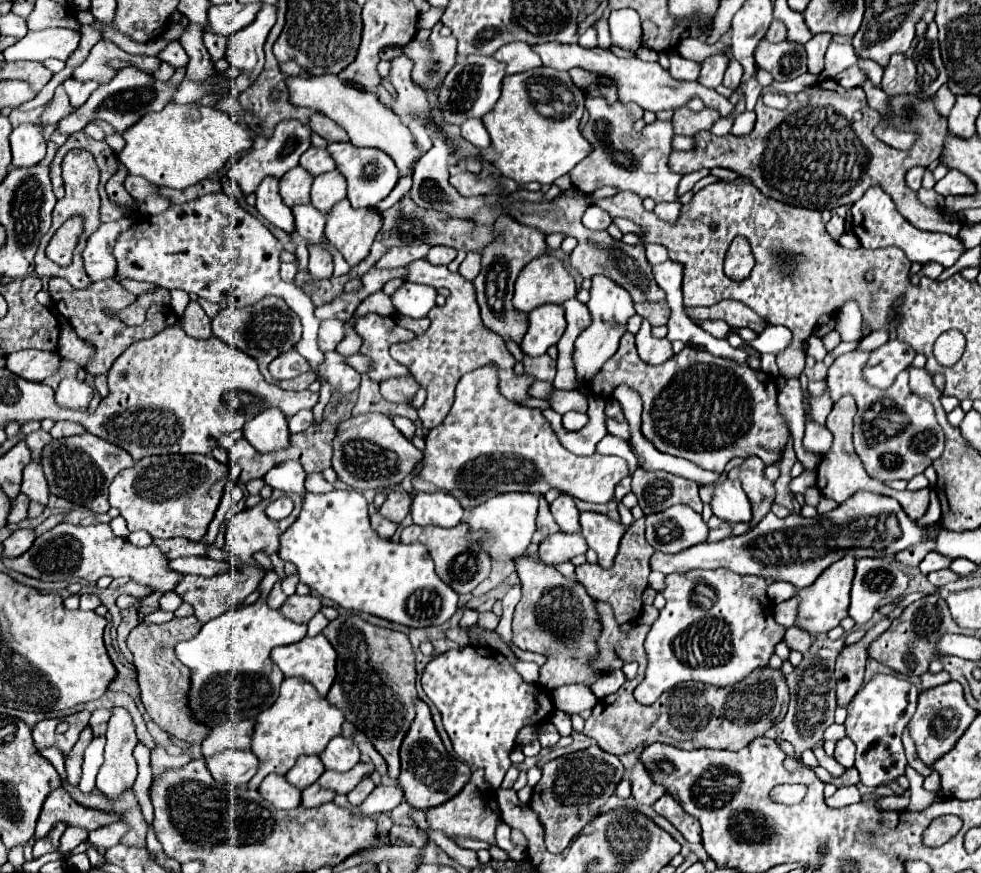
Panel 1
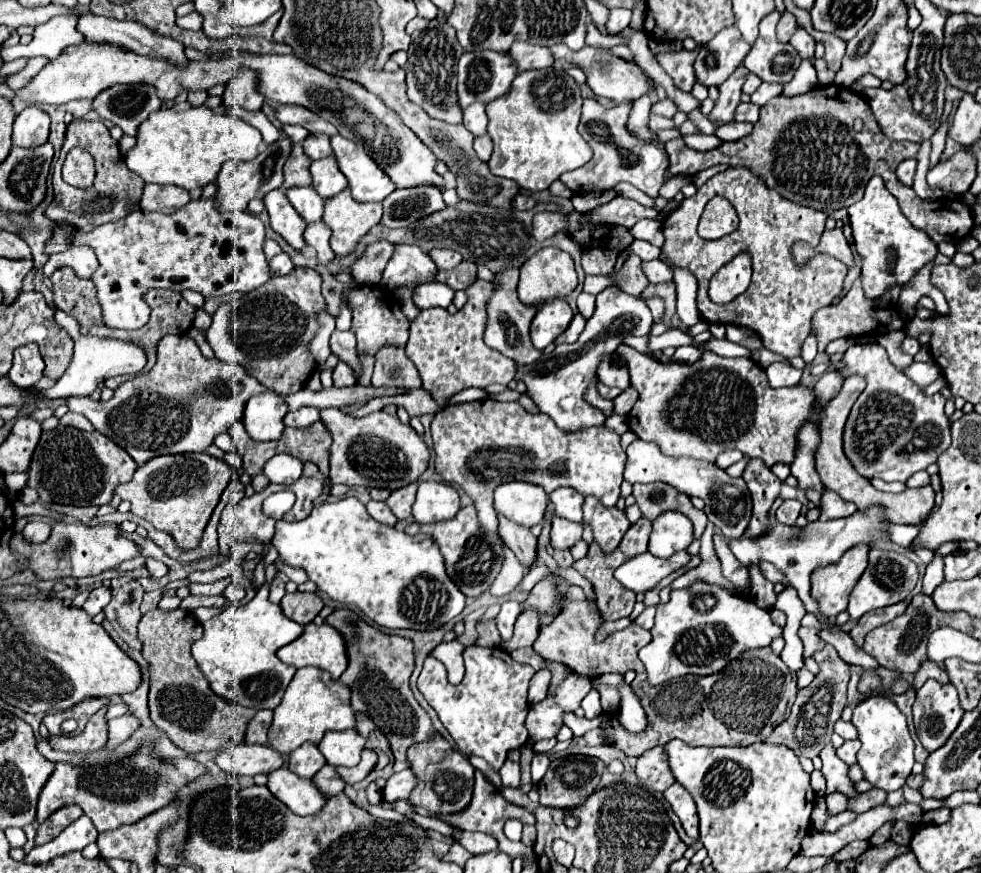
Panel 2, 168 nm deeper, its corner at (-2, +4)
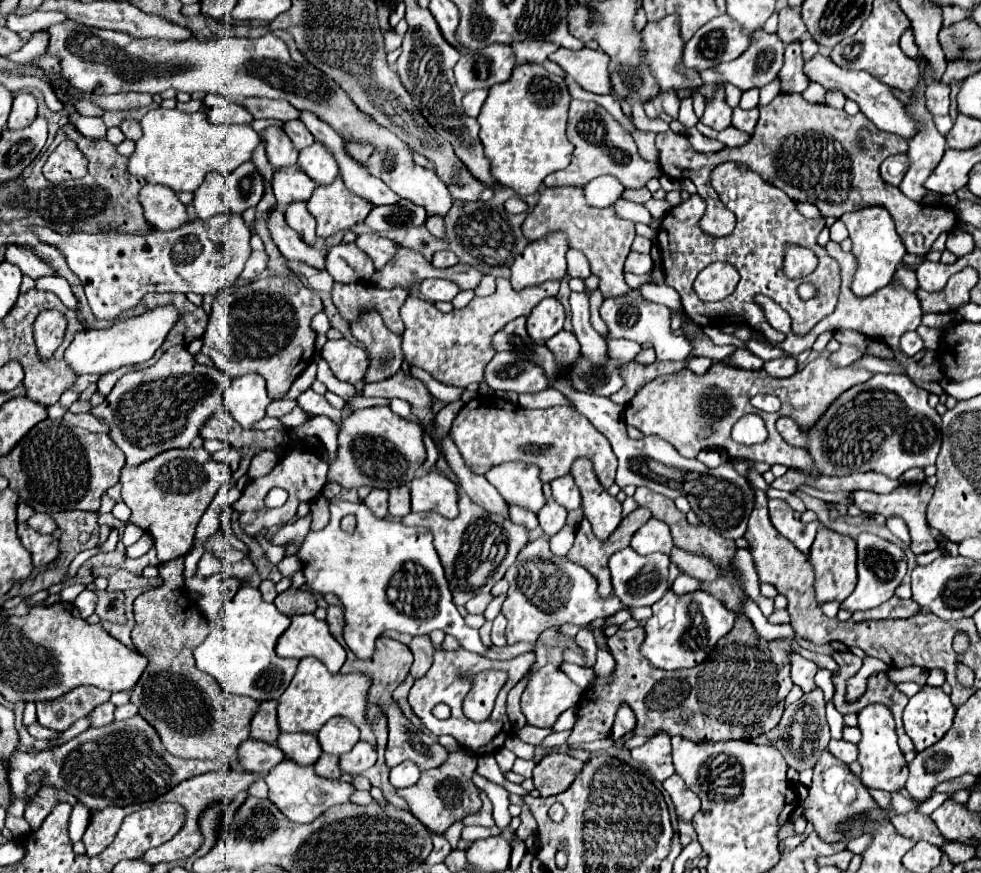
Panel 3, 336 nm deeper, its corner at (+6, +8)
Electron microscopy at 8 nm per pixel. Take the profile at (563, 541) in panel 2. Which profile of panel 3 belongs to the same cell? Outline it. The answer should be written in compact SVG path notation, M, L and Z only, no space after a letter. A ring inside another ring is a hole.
M550 497L546 501L546 505L536 513L538 515L538 521L540 521L540 527L546 535L554 535L558 533L564 525L566 525L566 515L568 511L560 505L556 505L556 501Z

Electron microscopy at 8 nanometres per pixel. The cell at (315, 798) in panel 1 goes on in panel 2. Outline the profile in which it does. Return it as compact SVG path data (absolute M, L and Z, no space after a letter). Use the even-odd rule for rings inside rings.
M324 765L314 777L312 783L320 789L320 793L324 793L326 797L334 797L344 789L344 781L340 781L340 777L336 777L336 769L334 765Z

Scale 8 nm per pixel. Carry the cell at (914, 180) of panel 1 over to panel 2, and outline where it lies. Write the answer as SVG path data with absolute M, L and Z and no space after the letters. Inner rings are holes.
M906 159L898 165L896 169L896 175L898 179L904 183L904 185L912 185L912 179L914 179L914 173L916 173L916 159Z

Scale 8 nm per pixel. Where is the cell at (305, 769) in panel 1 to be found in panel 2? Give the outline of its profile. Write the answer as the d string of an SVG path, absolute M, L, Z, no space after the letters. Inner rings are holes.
M304 743L290 755L288 769L302 779L312 779L322 765L326 765L326 761L324 755L318 751L318 747L314 743Z

